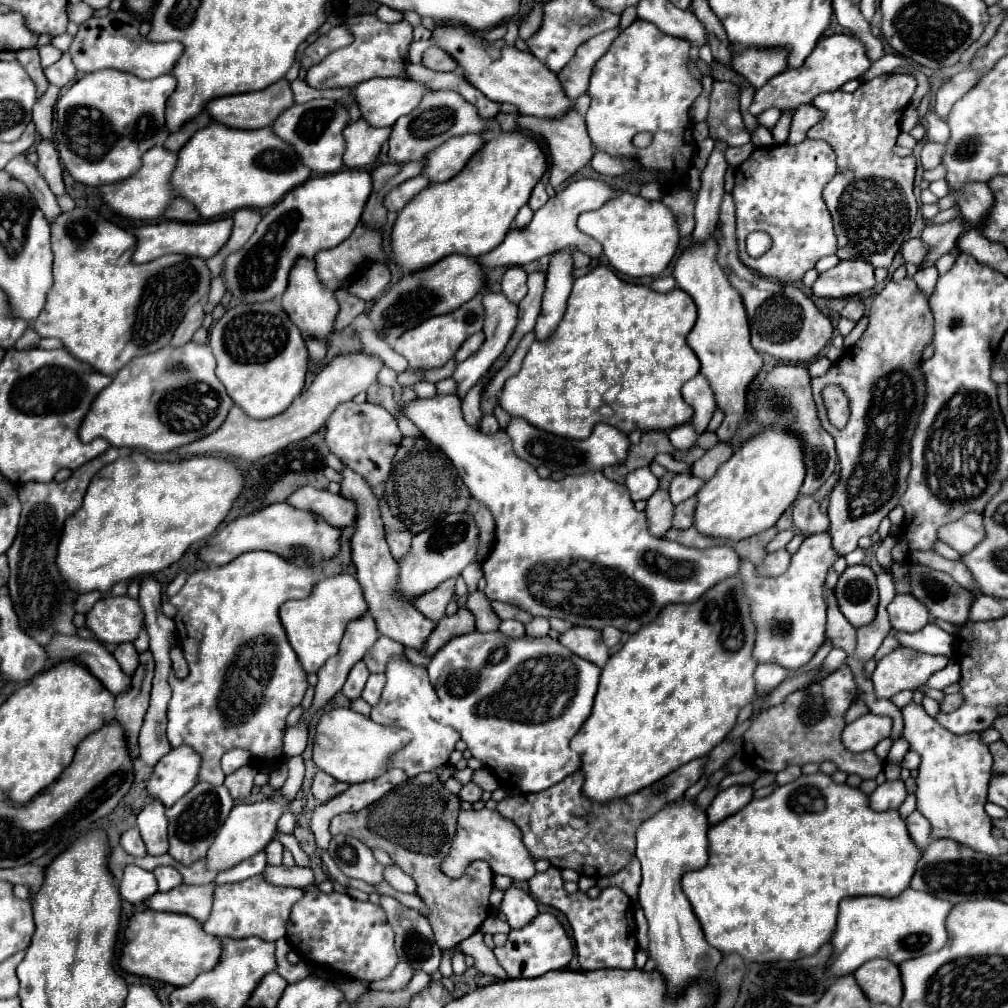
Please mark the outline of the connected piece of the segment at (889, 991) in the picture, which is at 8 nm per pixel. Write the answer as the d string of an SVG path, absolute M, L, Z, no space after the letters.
M872 959L854 973L856 983L870 1003L886 1003L898 1007L902 1001L902 981L898 965L888 959Z

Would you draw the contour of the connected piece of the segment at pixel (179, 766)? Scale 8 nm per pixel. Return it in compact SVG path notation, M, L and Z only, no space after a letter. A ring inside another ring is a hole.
M172 749L154 767L146 789L154 799L160 799L166 807L170 807L196 785L198 771L200 755L194 749Z

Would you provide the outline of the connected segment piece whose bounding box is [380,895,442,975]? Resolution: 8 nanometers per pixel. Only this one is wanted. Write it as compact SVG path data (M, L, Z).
M380 897L388 923L396 933L396 953L402 961L408 961L412 969L420 969L428 975L438 971L442 951L434 941L428 919L414 909L400 905L392 897Z

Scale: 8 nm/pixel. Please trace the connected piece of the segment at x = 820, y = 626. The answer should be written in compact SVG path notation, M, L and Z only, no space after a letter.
M828 533L806 537L798 553L792 555L788 571L780 577L756 577L754 565L748 559L740 559L744 591L750 599L750 613L758 627L754 647L756 661L774 661L794 671L814 657L818 647L824 643L826 603L822 595L822 585L826 579L826 571L834 561L836 553L830 545Z

